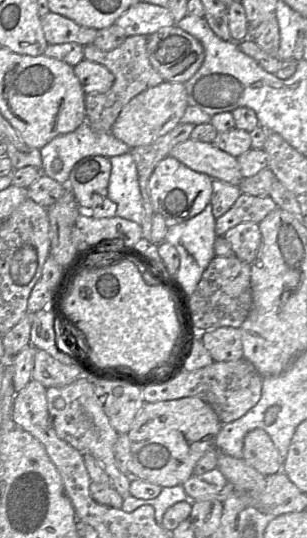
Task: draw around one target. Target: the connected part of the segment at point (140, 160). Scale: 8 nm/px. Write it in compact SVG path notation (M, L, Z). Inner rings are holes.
M179 123L166 135L158 138L153 143L133 148L130 151L137 167L138 182L143 203L142 236L150 241L150 231L154 211L149 197L148 182L157 164L169 156L171 150L190 138L196 125Z

